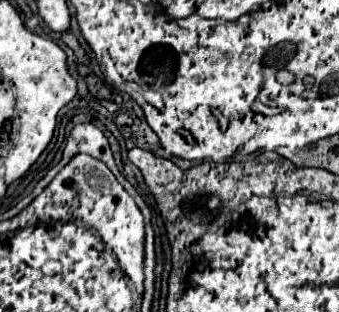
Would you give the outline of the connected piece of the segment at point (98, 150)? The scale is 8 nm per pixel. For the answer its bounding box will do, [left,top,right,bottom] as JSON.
[57,122,121,178]

